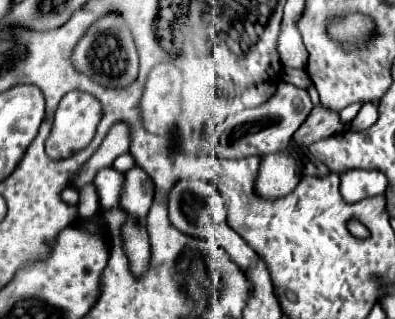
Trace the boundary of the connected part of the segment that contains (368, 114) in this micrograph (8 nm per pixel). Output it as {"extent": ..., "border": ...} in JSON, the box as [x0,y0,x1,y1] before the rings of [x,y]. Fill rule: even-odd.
{"extent":[350,104,378,130],"border":[[[364,104],[362,110],[358,112],[358,116],[350,122],[352,130],[364,130],[370,128],[372,124],[376,124],[378,120],[378,106],[376,104]]]}

